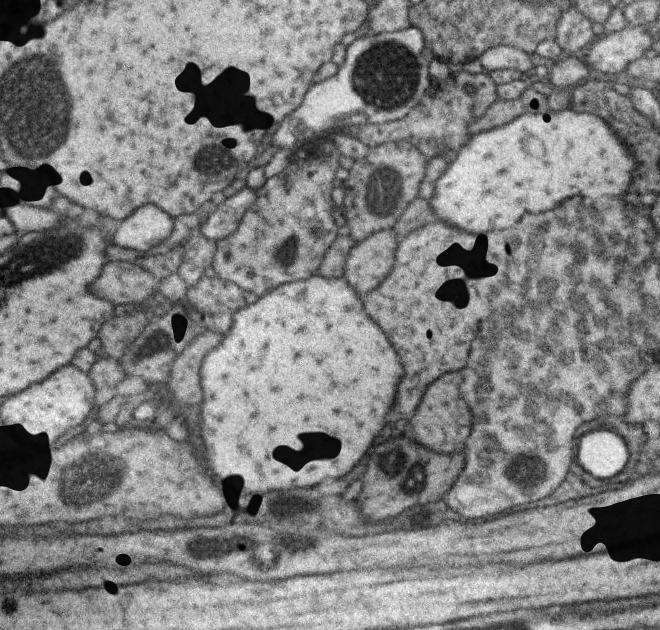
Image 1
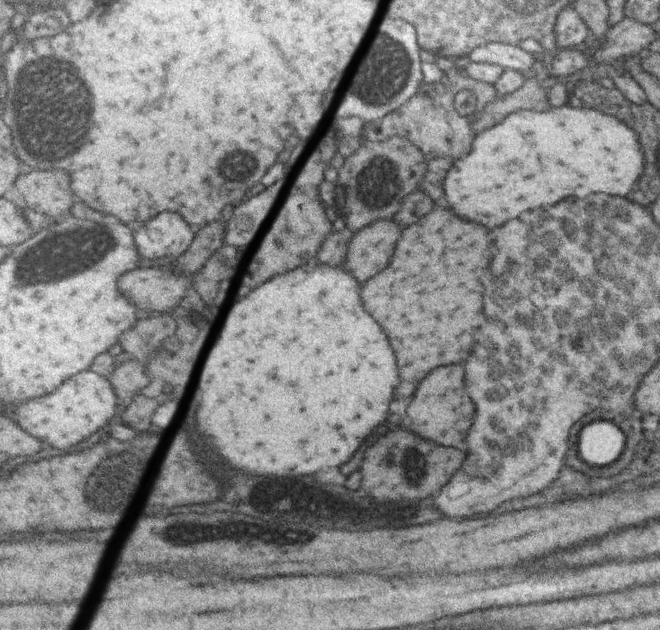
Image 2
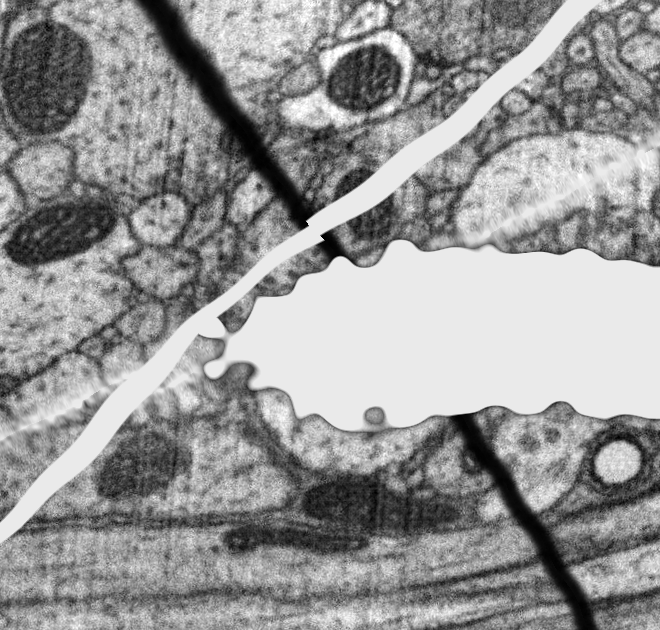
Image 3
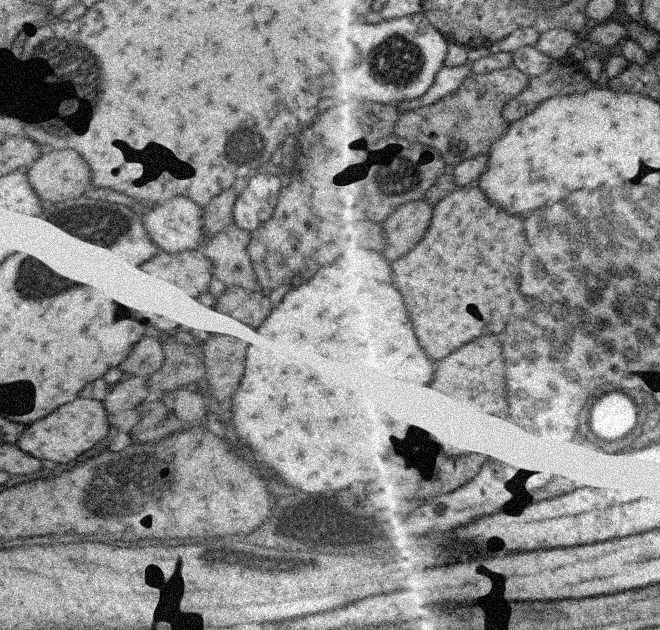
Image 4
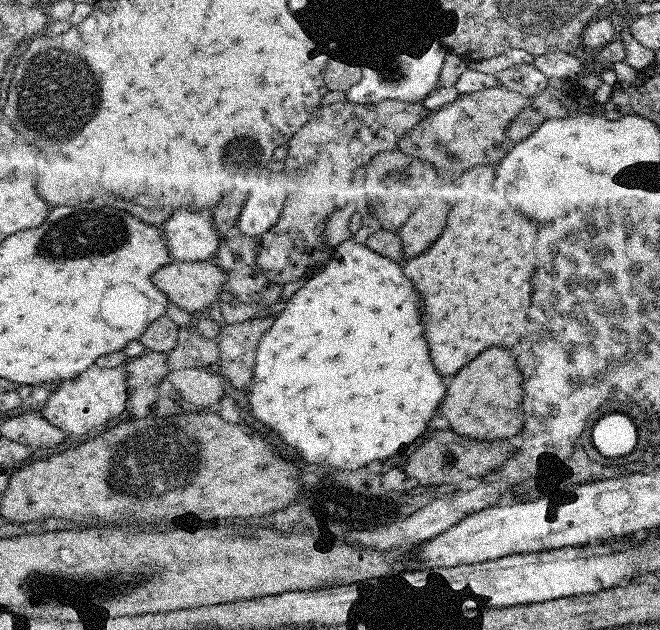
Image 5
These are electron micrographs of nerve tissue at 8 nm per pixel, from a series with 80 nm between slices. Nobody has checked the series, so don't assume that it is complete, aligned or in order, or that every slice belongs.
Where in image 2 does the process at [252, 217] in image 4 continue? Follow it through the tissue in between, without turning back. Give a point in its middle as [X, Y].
[248, 219]

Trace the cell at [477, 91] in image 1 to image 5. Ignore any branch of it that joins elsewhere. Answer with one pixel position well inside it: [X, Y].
[471, 132]

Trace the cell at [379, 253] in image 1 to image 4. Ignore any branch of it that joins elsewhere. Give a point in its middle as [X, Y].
[406, 229]

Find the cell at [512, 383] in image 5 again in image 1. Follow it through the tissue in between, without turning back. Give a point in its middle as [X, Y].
[443, 423]

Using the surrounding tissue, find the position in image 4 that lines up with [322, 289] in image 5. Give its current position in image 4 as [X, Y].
[320, 290]

